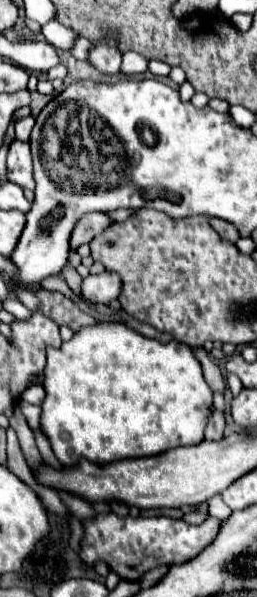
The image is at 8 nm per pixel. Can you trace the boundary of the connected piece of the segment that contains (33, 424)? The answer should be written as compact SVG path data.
M23 404L23 406L21 405L21 409L29 427L32 430L38 429L41 417L41 407L32 404Z

